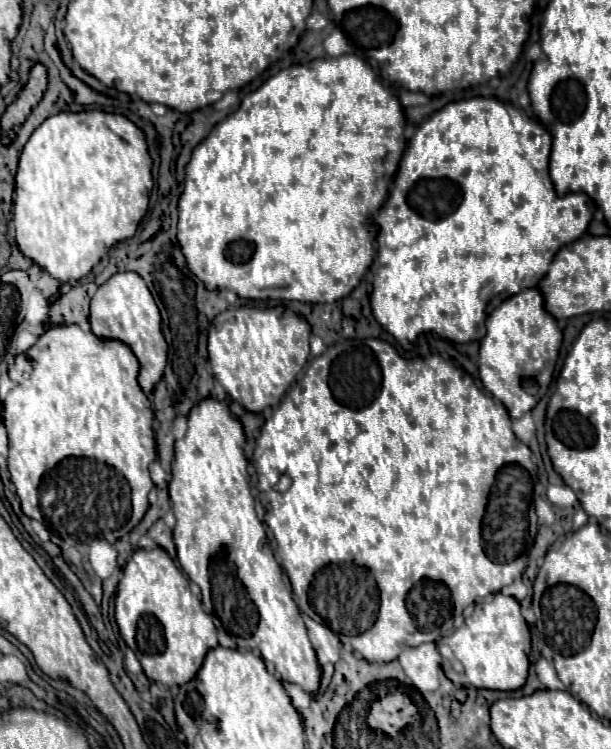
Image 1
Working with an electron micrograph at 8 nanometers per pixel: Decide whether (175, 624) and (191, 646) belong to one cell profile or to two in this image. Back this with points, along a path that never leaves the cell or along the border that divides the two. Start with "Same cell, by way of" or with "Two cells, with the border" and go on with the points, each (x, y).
Same cell, by way of (184, 636)

